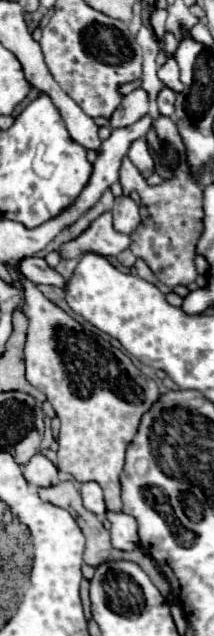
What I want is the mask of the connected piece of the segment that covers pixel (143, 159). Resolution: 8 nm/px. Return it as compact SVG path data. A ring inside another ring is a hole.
M144 138L136 140L136 142L130 146L128 158L130 158L132 164L140 170L140 174L144 174L144 178L148 178L148 176L154 172L154 160L152 160L152 156L150 156L150 150L148 150L148 144L146 144Z

